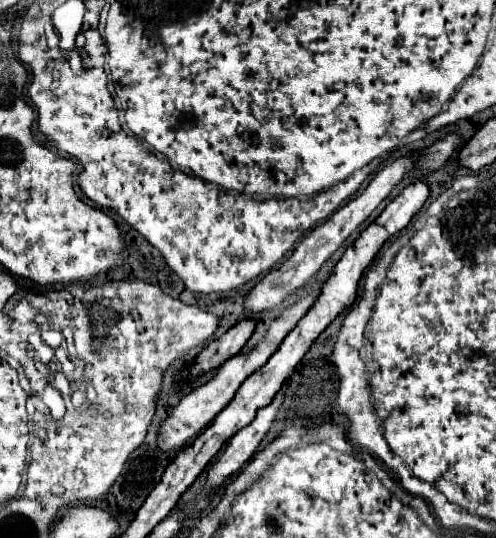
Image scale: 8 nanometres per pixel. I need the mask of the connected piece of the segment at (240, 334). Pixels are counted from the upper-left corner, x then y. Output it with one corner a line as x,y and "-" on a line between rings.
242,319
230,331
226,331
220,339
210,341
208,347
194,359
190,375
194,377
200,373
208,373
210,369
220,367
232,355
240,353
242,347
246,345
246,341
250,339
250,335
254,333
254,329
256,329
254,319

